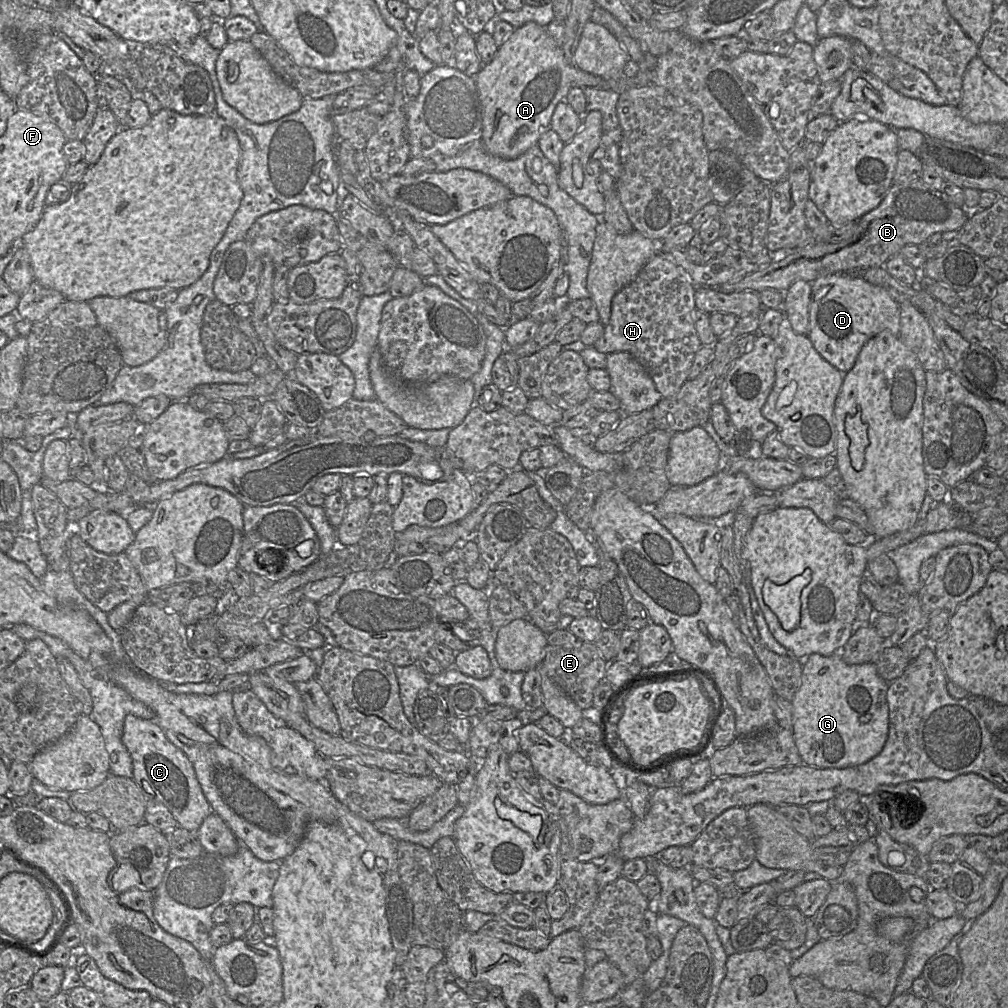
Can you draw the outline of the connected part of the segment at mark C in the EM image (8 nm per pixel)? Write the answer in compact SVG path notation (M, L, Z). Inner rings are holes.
M128 714L124 719L121 740L131 756L132 779L145 797L164 804L177 821L177 826L196 833L213 810L185 754L168 740L157 724L132 714Z

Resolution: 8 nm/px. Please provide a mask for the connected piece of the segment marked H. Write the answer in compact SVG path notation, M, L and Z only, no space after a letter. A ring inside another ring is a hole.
M658 252L636 278L614 296L610 321L593 348L606 355L614 352L632 354L648 372L662 398L674 396L688 380L694 357L702 346L693 320L696 311L695 289L686 271L671 258Z

